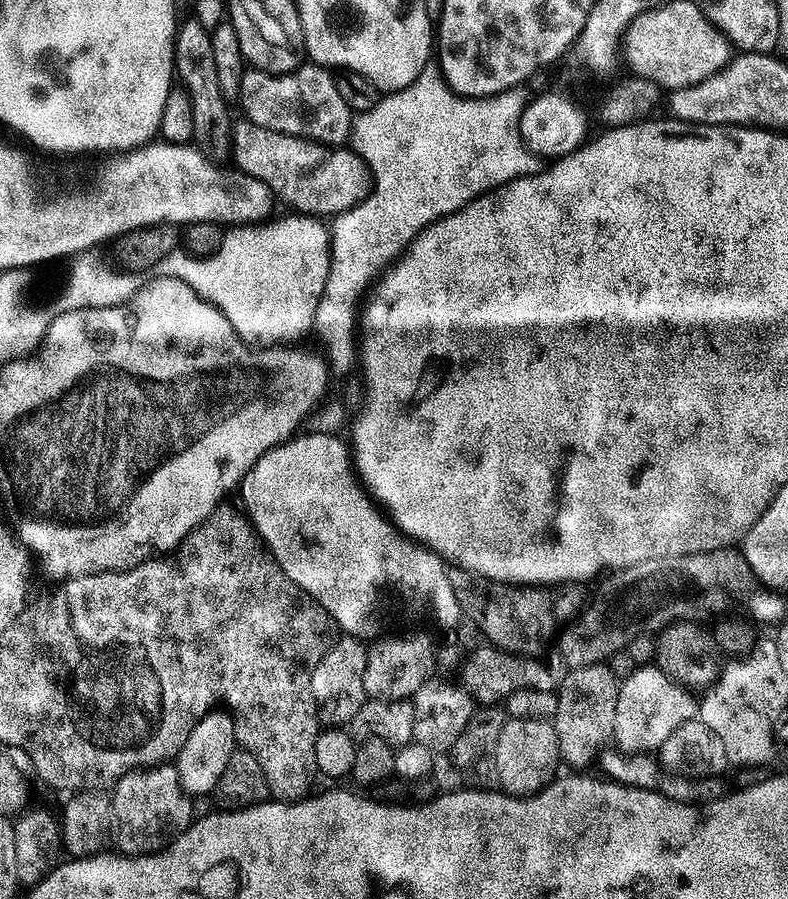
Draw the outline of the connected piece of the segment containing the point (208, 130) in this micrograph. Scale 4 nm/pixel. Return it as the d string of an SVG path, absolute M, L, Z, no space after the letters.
M195 18L181 19L176 29L176 45L174 46L174 76L179 87L187 92L190 106L194 113L195 147L212 158L220 158L230 148L233 117L228 117L229 101L222 98L222 90L218 90L218 73L214 67L214 42L212 33L202 22Z

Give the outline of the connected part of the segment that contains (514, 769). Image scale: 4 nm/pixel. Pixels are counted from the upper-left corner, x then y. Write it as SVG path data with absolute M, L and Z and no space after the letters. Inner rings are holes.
M505 719L494 759L498 766L500 788L509 796L535 796L543 792L545 786L557 779L556 767L561 767L560 746L555 723L547 720Z

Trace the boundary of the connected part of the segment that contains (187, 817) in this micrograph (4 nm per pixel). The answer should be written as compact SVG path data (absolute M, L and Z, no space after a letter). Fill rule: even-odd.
M163 762L128 772L111 789L114 844L123 855L149 856L168 847L192 825L194 800L180 781L175 763Z

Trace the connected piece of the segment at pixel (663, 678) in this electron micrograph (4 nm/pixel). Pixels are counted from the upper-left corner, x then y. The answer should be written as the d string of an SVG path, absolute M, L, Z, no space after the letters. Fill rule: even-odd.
M638 666L620 680L618 711L614 718L614 740L623 752L655 753L686 722L697 719L698 700L684 685L671 680L661 668Z

